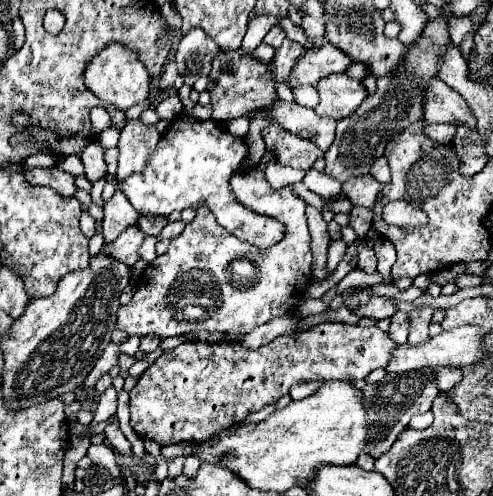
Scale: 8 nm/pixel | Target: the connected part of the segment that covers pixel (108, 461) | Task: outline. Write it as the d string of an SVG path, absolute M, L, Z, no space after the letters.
M90 445L88 457L96 465L104 465L104 469L112 475L112 479L118 479L120 477L120 467L118 467L116 455L114 455L114 451L110 447L106 447L106 445Z

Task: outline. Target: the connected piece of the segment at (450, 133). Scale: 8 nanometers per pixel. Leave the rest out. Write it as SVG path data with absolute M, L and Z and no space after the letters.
M424 125L424 135L438 145L448 145L456 133L454 125Z

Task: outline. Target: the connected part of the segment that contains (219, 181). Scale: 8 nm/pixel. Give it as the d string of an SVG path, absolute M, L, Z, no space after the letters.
M188 115L178 117L162 135L156 149L148 157L146 167L140 173L128 175L120 189L140 215L170 215L172 211L208 207L216 221L236 235L240 241L256 245L260 249L276 245L284 237L284 225L274 217L254 213L240 205L230 189L230 177L240 169L248 157L244 139L230 135L216 121L200 121Z

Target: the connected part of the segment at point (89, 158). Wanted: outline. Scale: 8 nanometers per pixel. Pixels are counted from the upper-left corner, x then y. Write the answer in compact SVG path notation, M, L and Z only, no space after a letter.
M94 141L90 143L84 151L82 151L82 163L84 163L84 169L86 169L86 177L88 181L96 183L100 179L104 179L108 175L106 171L106 161L104 161L104 147Z

